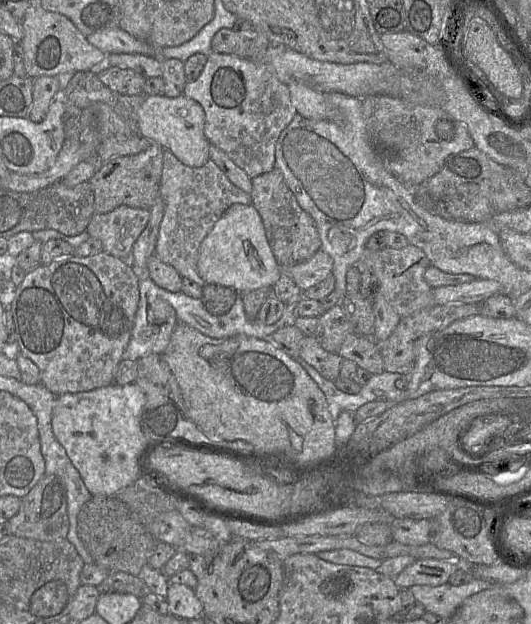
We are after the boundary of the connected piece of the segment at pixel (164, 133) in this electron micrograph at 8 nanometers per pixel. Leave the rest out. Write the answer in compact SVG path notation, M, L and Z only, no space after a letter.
M184 94L170 98L165 95L145 95L138 111L138 132L170 150L183 164L198 168L209 161L210 143L204 134L205 112L195 100Z

